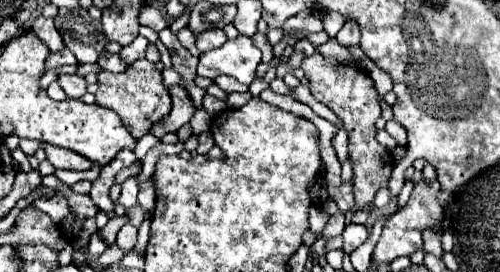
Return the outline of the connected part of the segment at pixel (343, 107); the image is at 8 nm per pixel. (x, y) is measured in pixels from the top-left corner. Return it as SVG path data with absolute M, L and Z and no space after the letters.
M318 51L302 61L302 71L310 79L312 95L328 105L340 119L350 137L350 159L354 163L354 199L358 205L370 205L382 187L388 187L394 169L392 153L376 141L376 119L380 117L380 97L374 81L360 67L330 65Z

